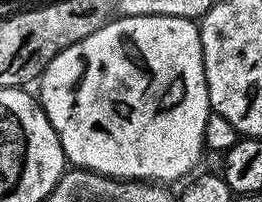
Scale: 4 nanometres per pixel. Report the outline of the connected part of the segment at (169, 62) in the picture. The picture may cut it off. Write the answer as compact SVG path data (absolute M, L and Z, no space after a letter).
M118 16L106 21L99 31L79 39L71 47L59 51L39 78L41 93L39 104L45 110L51 127L57 132L59 143L65 152L65 160L78 169L89 169L92 173L102 173L108 177L119 177L123 181L147 181L150 183L170 183L177 181L184 173L194 172L193 164L200 162L205 149L205 128L209 122L209 92L205 82L205 64L201 50L201 30L196 20L188 17L126 17Z

